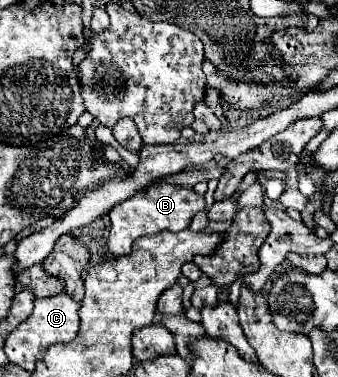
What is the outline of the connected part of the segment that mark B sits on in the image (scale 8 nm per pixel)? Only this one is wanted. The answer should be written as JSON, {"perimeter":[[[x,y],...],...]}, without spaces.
{"perimeter":[[[150,185],[144,191],[138,191],[136,195],[128,197],[126,201],[114,205],[108,213],[110,217],[110,235],[108,235],[108,251],[114,257],[128,255],[132,249],[132,243],[138,237],[144,235],[156,235],[160,231],[182,231],[188,227],[190,219],[204,209],[204,197],[196,195],[188,187],[178,187],[178,185]]]}

